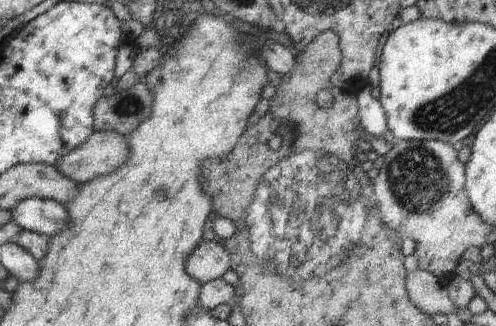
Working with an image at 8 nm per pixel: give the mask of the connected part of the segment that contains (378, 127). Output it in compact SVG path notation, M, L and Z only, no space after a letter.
M365 83L356 93L359 103L359 123L368 134L374 135L376 138L382 138L389 127L387 126L386 114L382 104L372 97L371 89L372 86Z

